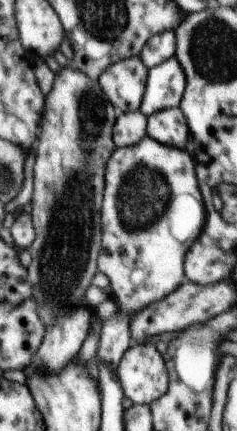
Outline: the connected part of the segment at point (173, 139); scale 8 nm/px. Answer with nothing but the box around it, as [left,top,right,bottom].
[146,108,190,149]

